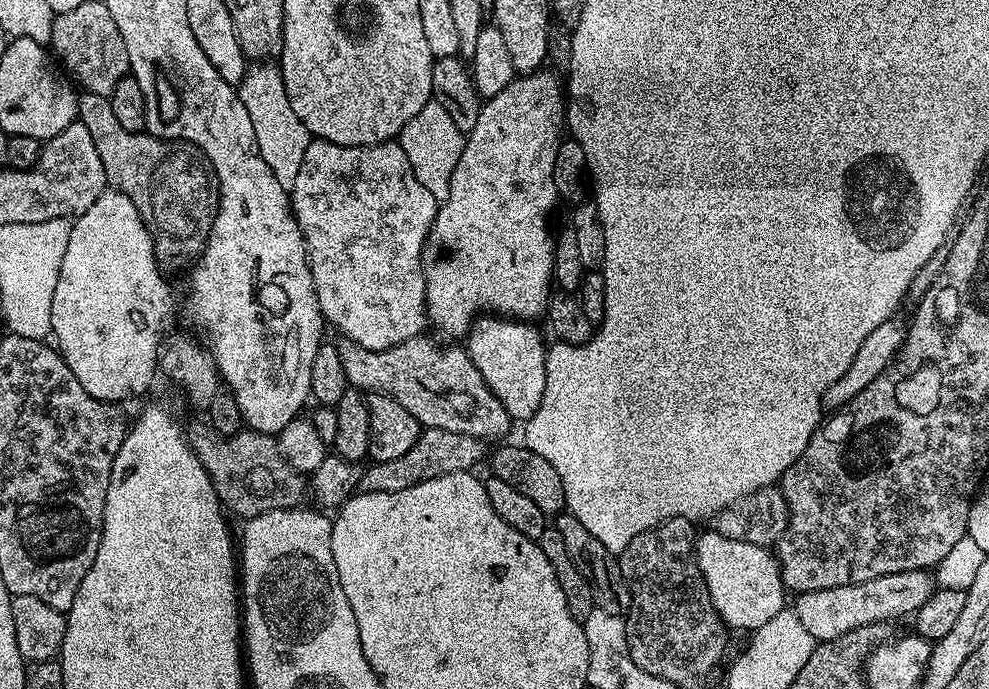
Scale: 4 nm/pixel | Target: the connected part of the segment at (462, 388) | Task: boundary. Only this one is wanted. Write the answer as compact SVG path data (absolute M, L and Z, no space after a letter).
M424 334L411 336L406 342L381 352L366 350L358 346L358 342L347 338L337 339L335 346L338 358L342 360L342 370L351 387L365 394L377 392L394 398L394 402L406 406L406 410L410 410L410 414L414 414L414 418L418 418L418 422L424 428L451 430L454 434L470 434L485 442L496 439L499 441L504 438L499 436L506 435L508 427L513 427L514 421L506 414L502 402L494 398L490 386L486 386L486 380L478 374L478 368L474 366L474 362L470 362L467 347L447 348L444 344L431 344L426 336Z

